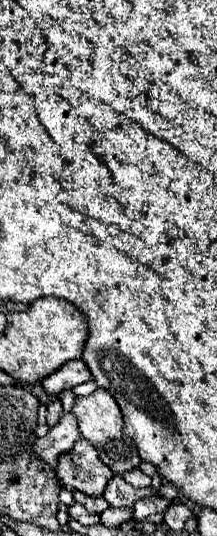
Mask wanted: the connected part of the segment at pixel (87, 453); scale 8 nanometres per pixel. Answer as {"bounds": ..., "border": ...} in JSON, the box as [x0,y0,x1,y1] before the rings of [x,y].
{"bounds":[57,439,113,497],"border":[[[77,439],[73,451],[57,463],[57,475],[61,475],[61,485],[69,491],[81,491],[93,497],[103,495],[109,479],[113,477],[111,469],[99,461],[97,451],[85,439]]]}

